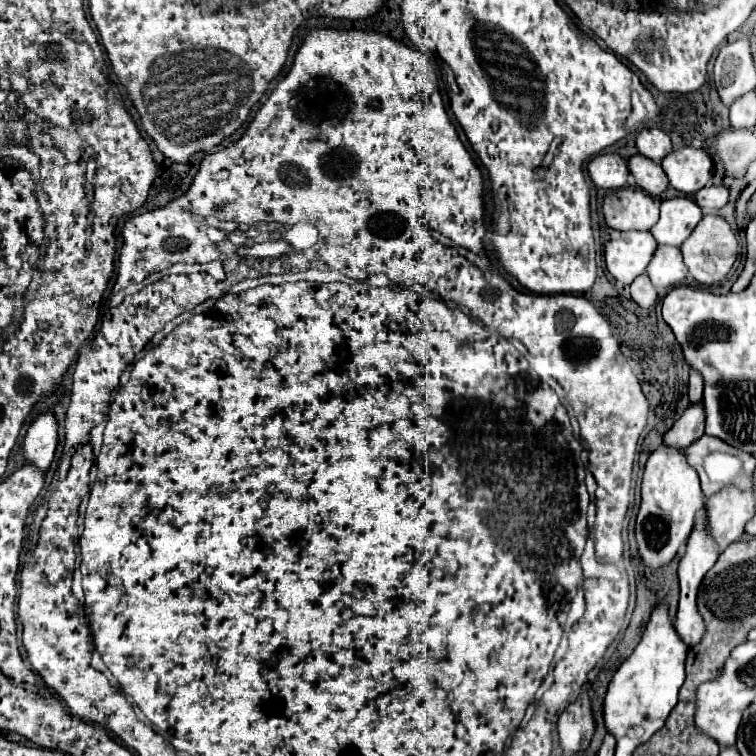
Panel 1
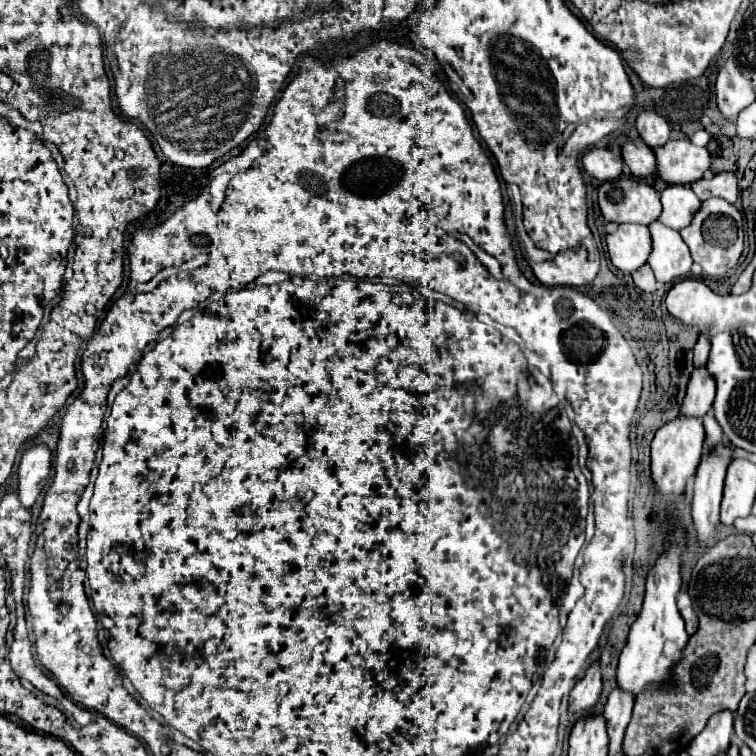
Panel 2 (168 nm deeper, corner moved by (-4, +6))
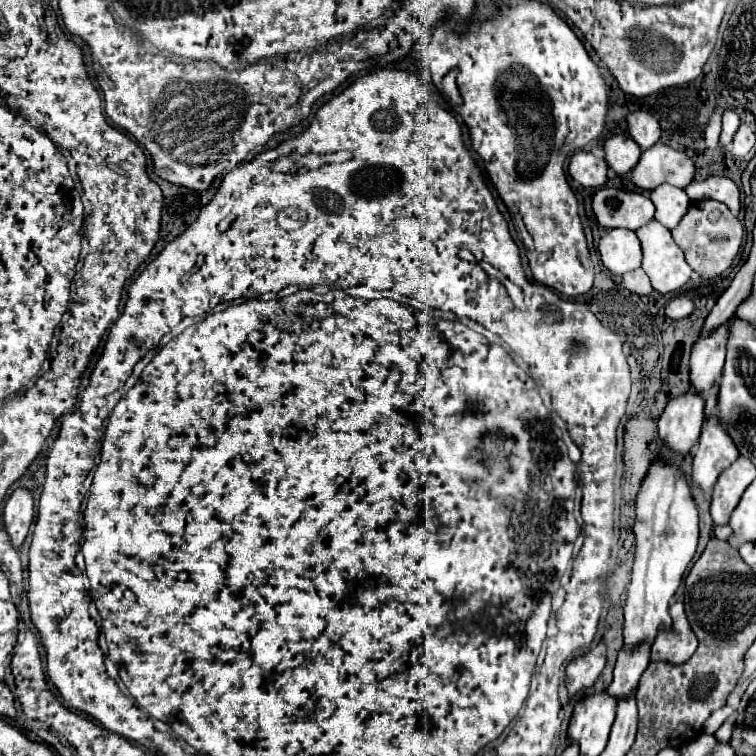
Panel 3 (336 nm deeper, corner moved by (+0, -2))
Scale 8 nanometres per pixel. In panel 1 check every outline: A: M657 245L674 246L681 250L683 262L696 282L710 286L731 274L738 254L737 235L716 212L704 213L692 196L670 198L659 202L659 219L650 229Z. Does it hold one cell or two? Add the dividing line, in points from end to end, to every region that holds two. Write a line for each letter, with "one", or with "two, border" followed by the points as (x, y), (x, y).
A: two, border (704, 213), (691, 231), (678, 248)

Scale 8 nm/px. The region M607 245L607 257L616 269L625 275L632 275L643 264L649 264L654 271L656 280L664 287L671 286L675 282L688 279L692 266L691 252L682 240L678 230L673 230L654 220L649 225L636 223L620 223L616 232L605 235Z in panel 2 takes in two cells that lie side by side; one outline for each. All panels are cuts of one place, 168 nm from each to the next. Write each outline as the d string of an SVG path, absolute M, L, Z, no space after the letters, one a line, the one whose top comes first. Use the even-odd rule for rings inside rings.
M654 220L647 225L652 239L652 251L647 264L654 271L656 280L664 287L671 286L675 282L688 279L692 266L691 252L682 240L678 230L673 230Z
M620 223L616 232L605 235L607 257L616 269L632 275L643 264L647 264L652 239L647 225Z

